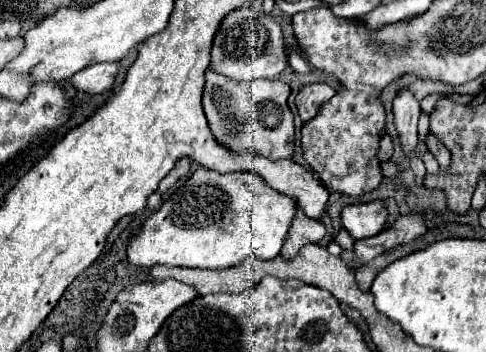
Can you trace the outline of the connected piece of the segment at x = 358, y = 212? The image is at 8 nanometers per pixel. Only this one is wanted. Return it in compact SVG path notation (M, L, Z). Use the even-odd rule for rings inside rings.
M383 201L371 203L355 203L347 205L341 213L341 225L355 237L365 239L381 233L385 229L389 211Z

